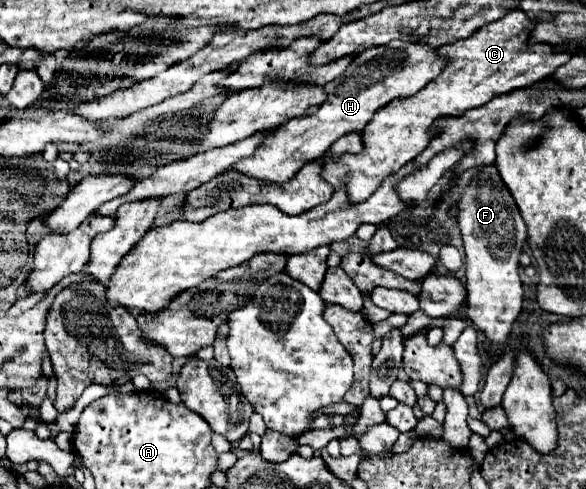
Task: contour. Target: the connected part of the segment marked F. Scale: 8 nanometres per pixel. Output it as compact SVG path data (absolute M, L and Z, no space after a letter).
M484 164L470 180L466 192L458 202L458 228L466 250L466 290L468 290L468 318L474 328L484 332L494 344L492 354L502 350L512 322L522 310L522 282L520 282L520 254L528 242L528 228L510 194L496 164Z

